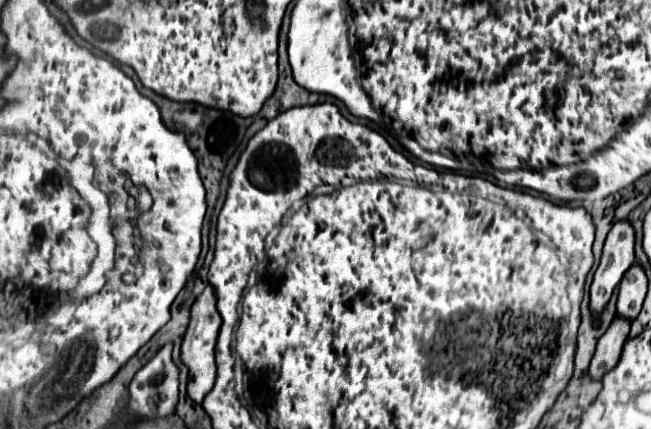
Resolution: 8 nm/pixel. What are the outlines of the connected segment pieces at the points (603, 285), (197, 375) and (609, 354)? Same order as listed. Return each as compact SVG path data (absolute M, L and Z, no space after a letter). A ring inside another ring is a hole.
M622 220L612 226L612 232L606 238L600 266L594 274L594 282L590 288L590 312L592 320L598 322L604 312L614 288L626 274L626 270L634 264L634 230Z
M206 286L206 290L196 298L196 302L192 304L192 318L190 318L190 326L186 330L186 336L182 340L182 362L188 366L190 370L190 380L188 380L188 396L196 402L202 404L202 400L206 398L206 394L212 390L214 380L216 380L216 364L214 364L214 344L216 344L216 336L220 330L222 318L216 312L216 298L212 292L212 286Z
M616 316L614 322L610 324L608 332L598 340L596 354L594 354L590 368L588 368L590 378L602 380L602 376L618 364L618 360L622 356L622 348L628 340L628 334L630 334L630 322Z

